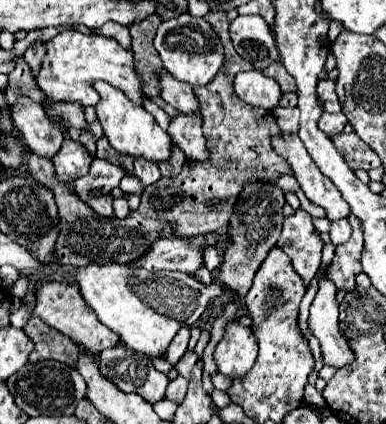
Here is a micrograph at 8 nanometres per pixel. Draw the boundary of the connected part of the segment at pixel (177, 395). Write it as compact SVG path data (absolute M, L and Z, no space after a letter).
M178 376L174 378L170 384L168 384L168 390L166 390L166 398L180 404L184 400L184 394L186 394L186 388L188 388L188 380Z

